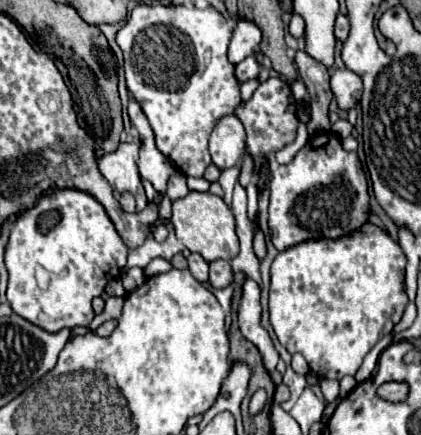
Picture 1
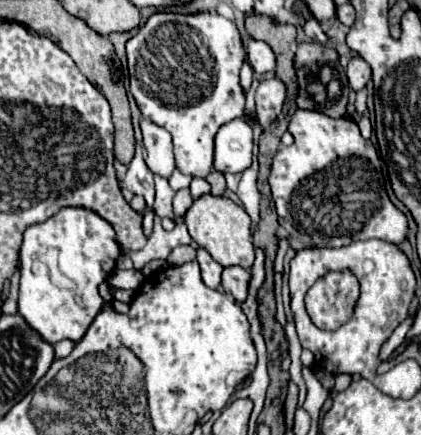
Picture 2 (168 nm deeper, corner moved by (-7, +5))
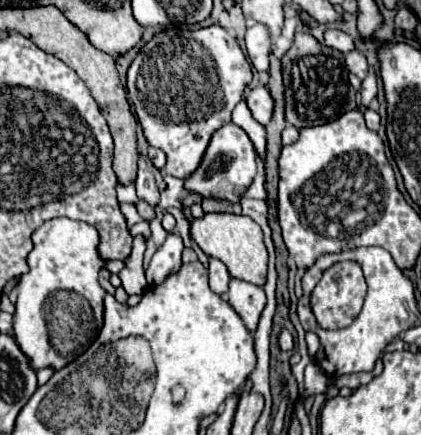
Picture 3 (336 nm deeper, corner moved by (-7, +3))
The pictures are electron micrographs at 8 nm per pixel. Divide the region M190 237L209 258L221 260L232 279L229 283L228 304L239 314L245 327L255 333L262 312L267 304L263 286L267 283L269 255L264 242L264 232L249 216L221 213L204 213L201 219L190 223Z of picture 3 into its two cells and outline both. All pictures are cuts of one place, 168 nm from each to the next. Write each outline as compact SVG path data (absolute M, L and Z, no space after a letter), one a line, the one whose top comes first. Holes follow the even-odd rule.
M204 213L201 219L190 223L190 237L209 258L221 260L232 278L238 278L263 287L267 283L269 255L264 242L264 232L249 216L221 213Z
M232 278L229 283L228 304L239 314L245 327L251 333L255 333L262 312L267 304L267 298L263 287L244 282L238 278Z

